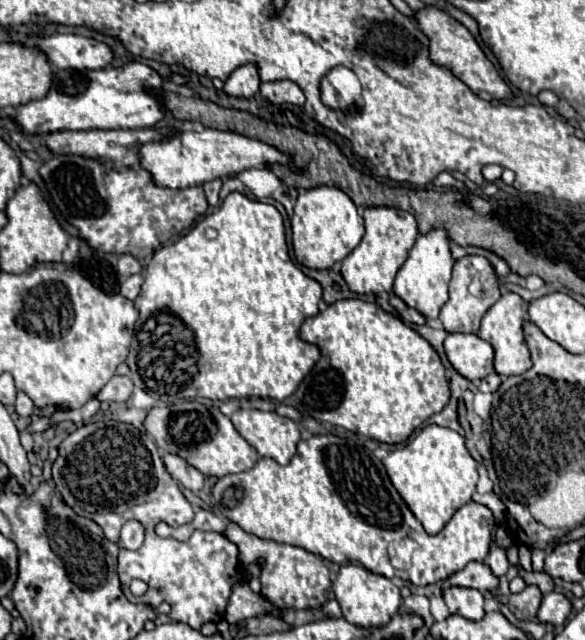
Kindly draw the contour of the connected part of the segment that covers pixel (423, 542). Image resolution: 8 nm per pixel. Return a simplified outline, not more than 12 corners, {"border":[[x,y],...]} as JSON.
{"border":[[334,434],[220,478],[258,538],[416,586],[488,556],[468,502],[428,534],[374,452]]}

